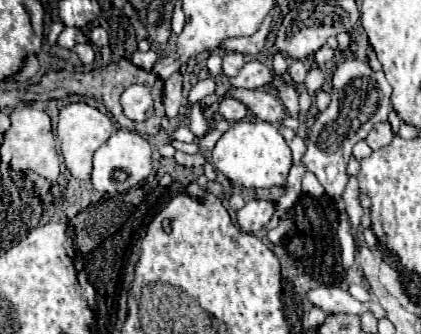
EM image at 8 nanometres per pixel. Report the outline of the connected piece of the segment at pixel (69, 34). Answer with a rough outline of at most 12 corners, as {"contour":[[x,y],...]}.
{"contour":[[65,27],[57,44],[72,49],[77,40],[85,42],[85,34]]}

